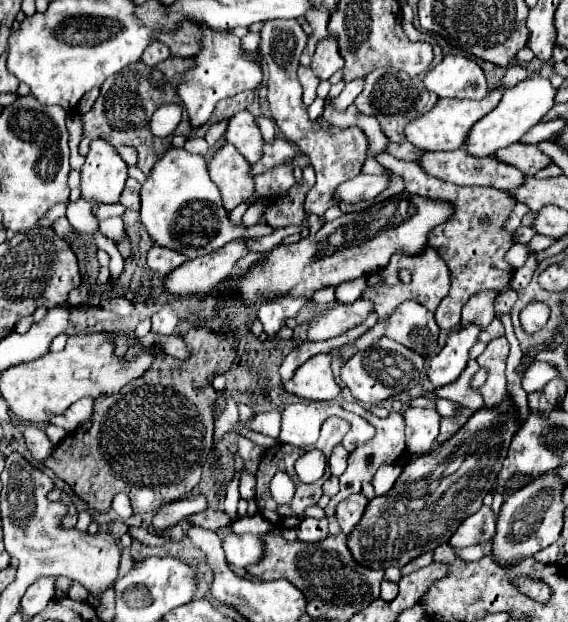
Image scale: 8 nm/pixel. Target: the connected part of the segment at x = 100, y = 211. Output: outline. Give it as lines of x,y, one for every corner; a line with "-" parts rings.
120,203
98,204
94,208
94,213
98,221
102,221
113,216
122,216
126,210
125,207

